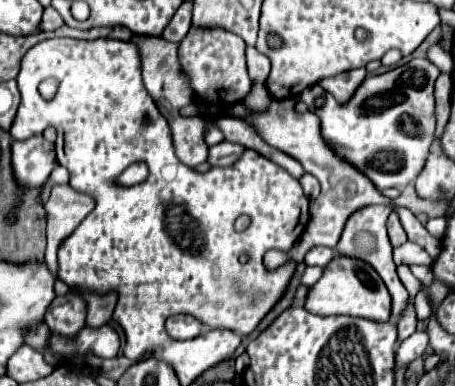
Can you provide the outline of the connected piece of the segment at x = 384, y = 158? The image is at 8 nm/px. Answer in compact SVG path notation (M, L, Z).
M413 58L385 74L367 76L345 106L339 106L335 98L317 84L305 88L299 100L321 118L323 136L339 156L367 174L379 190L403 190L425 168L429 146L435 140L437 120L433 90L437 76L437 66L427 58Z

